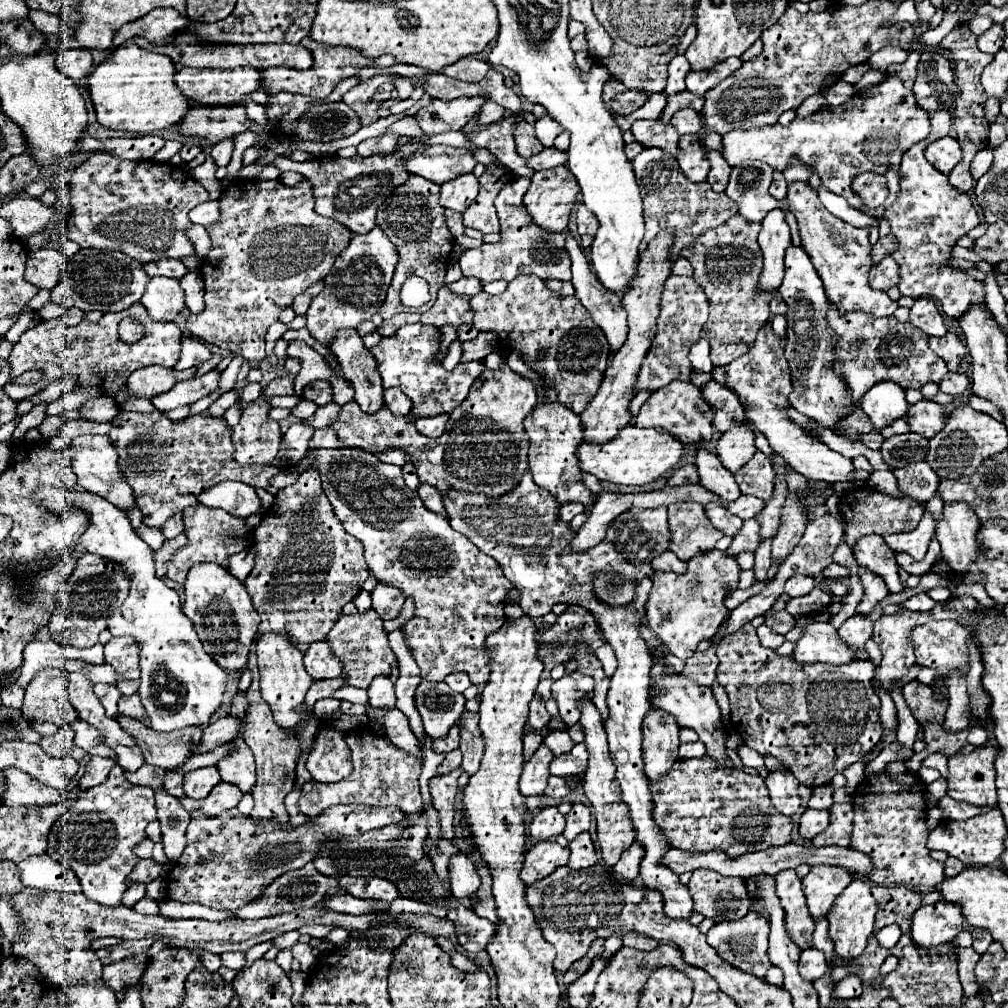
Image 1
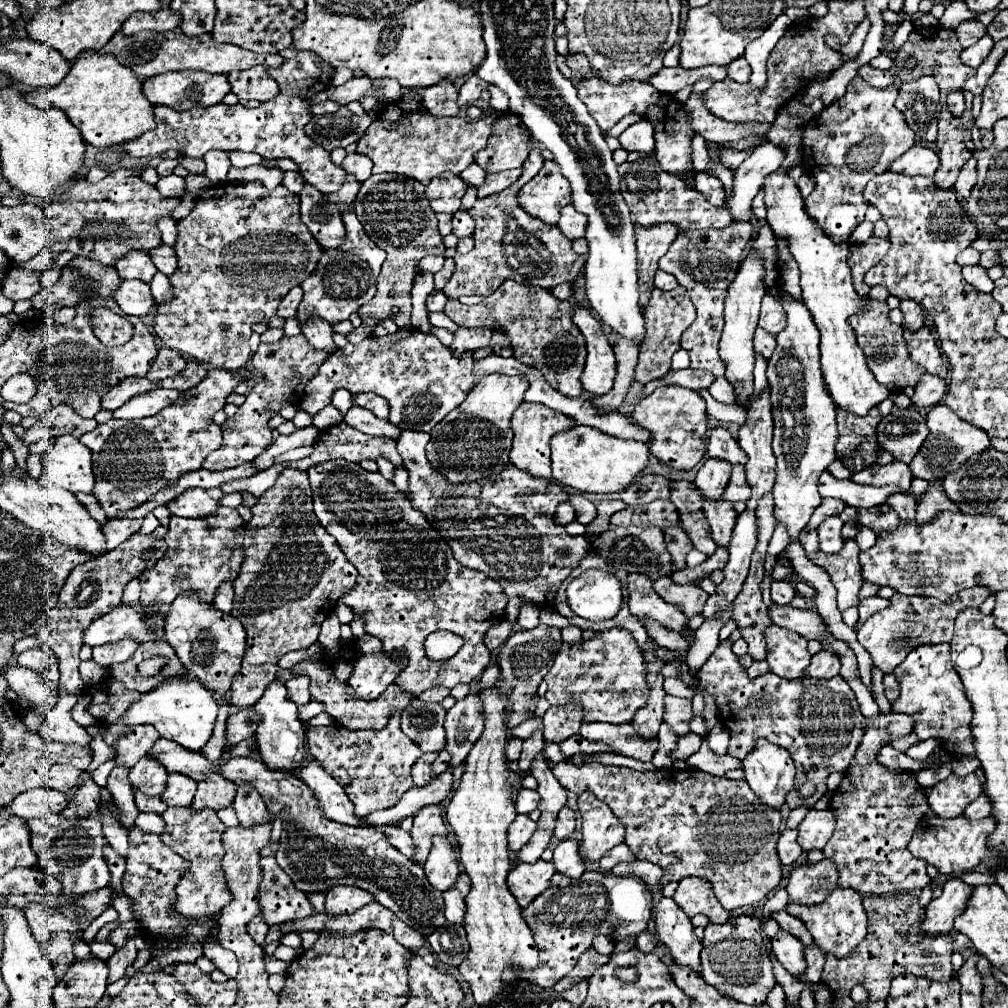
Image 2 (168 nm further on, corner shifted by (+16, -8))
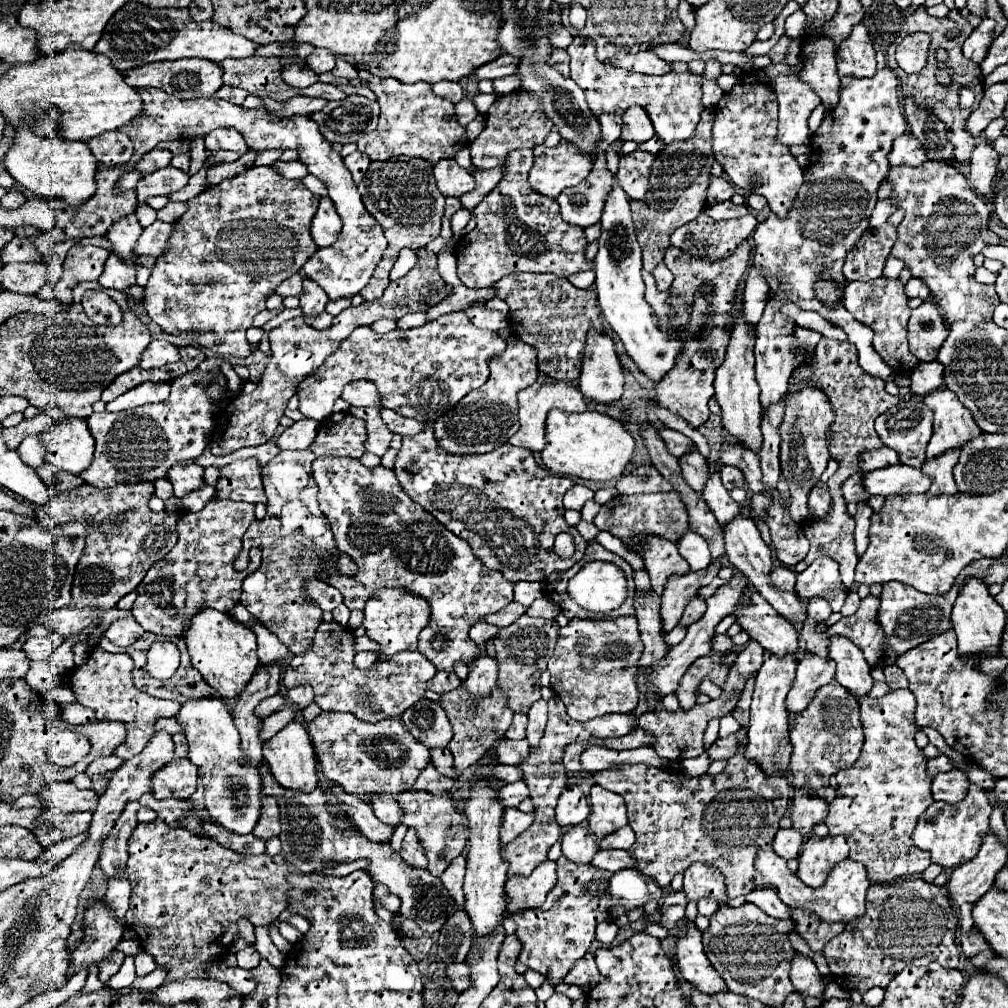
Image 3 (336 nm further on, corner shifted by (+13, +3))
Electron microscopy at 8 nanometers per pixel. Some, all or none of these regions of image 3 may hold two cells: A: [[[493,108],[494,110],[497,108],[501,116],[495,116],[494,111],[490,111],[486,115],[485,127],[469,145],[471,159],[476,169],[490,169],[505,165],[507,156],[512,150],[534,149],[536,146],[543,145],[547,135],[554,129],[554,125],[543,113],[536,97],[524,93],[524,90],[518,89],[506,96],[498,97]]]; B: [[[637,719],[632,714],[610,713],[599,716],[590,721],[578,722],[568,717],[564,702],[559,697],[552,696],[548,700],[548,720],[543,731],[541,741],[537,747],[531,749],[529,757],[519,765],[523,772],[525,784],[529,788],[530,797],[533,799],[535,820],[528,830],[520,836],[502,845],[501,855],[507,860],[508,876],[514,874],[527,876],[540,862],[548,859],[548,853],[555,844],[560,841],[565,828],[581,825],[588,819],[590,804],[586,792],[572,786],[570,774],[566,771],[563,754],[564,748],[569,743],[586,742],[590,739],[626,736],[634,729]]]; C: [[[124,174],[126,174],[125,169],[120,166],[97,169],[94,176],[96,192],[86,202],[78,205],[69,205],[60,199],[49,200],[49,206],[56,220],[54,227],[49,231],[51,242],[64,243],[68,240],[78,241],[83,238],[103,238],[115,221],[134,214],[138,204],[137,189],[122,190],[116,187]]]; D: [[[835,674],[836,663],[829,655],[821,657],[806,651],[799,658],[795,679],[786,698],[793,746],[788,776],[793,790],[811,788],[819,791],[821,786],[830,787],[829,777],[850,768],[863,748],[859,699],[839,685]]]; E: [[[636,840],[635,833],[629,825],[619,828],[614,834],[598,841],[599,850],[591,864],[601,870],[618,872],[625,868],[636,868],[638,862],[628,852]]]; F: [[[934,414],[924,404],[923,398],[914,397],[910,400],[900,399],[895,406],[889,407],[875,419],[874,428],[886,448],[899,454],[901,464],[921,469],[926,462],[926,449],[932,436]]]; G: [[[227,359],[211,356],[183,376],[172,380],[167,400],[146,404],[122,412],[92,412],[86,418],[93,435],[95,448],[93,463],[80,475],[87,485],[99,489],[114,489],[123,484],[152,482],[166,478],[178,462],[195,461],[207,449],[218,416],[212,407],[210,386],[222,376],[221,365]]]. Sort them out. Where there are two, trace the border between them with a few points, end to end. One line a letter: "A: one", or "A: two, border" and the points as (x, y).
A: one
B: two, border (570, 783), (562, 790), (554, 809), (556, 821), (564, 828)
C: one
D: two, border (834, 679), (821, 685), (814, 692), (807, 705), (791, 716)
E: two, border (599, 849), (619, 848), (628, 850)
F: one
G: one

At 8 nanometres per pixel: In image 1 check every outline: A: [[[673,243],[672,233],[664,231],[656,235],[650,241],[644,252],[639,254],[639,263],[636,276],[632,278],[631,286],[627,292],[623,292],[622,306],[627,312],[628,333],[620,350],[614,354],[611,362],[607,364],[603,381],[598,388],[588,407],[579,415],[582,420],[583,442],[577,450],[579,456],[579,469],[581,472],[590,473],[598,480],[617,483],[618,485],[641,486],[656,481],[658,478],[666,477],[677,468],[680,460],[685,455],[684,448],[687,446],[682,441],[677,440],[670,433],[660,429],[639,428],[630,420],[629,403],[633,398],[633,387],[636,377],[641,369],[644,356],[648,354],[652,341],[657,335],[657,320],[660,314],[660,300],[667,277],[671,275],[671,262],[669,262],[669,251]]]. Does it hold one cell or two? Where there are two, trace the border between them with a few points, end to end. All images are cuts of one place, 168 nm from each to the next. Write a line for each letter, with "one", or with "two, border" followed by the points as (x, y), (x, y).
A: two, border (632, 423), (627, 424), (615, 436), (602, 444), (583, 442)

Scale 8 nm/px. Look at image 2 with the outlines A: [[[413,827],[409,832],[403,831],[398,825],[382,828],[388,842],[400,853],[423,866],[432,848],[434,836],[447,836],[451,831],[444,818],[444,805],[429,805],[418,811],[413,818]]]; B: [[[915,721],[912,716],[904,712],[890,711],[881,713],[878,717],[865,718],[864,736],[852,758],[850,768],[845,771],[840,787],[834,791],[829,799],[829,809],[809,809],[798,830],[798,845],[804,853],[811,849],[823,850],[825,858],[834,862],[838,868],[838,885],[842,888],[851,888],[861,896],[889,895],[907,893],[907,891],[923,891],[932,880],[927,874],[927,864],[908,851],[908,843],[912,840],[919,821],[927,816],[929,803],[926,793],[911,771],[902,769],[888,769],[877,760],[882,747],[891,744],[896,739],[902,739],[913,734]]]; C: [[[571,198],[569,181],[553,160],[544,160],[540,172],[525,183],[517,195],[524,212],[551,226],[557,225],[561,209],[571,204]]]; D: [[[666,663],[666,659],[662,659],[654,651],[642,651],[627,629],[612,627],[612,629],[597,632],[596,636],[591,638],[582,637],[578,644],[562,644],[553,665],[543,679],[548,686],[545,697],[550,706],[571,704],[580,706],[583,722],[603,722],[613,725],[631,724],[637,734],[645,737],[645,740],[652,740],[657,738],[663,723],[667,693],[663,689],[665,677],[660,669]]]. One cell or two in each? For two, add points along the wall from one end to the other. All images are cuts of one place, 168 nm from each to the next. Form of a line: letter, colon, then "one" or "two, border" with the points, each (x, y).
A: two, border (409, 832), (414, 849), (413, 859)
B: two, border (829, 809), (835, 824), (833, 832), (823, 849)
C: one
D: two, border (643, 651), (642, 657), (646, 666), (648, 693), (643, 705), (631, 718), (631, 723)

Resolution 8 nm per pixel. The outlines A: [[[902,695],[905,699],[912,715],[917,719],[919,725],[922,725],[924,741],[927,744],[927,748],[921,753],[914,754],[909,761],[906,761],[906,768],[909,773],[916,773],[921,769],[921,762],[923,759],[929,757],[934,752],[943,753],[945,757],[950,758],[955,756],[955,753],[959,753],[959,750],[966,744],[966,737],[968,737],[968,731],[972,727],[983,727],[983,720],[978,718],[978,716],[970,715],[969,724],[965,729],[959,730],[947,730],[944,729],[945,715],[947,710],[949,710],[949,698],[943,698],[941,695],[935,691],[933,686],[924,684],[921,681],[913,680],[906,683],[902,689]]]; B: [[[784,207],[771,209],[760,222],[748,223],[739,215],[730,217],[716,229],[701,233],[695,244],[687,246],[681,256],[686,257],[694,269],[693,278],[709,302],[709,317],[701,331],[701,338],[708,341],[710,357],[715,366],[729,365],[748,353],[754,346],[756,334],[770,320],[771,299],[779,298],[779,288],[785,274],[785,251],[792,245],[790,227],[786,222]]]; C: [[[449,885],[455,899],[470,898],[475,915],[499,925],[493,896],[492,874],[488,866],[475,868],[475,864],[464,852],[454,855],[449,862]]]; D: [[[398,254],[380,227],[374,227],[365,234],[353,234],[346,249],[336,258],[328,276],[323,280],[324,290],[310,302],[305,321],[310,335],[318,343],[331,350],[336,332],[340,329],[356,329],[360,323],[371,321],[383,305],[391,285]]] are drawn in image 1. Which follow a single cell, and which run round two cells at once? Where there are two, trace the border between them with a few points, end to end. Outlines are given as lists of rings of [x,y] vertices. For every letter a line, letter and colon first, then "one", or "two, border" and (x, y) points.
A: one
B: two, border (761, 230), (757, 234), (757, 243), (762, 253), (758, 287), (764, 291), (778, 290)
C: two, border (477, 868), (476, 871), (480, 884), (471, 898)
D: one

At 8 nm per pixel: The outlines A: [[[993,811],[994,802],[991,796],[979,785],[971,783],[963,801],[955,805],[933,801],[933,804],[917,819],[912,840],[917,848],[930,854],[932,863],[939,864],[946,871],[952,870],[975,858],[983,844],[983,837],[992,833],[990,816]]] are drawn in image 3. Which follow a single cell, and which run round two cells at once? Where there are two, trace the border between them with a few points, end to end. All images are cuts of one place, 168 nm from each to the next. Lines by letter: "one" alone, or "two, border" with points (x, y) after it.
A: one

